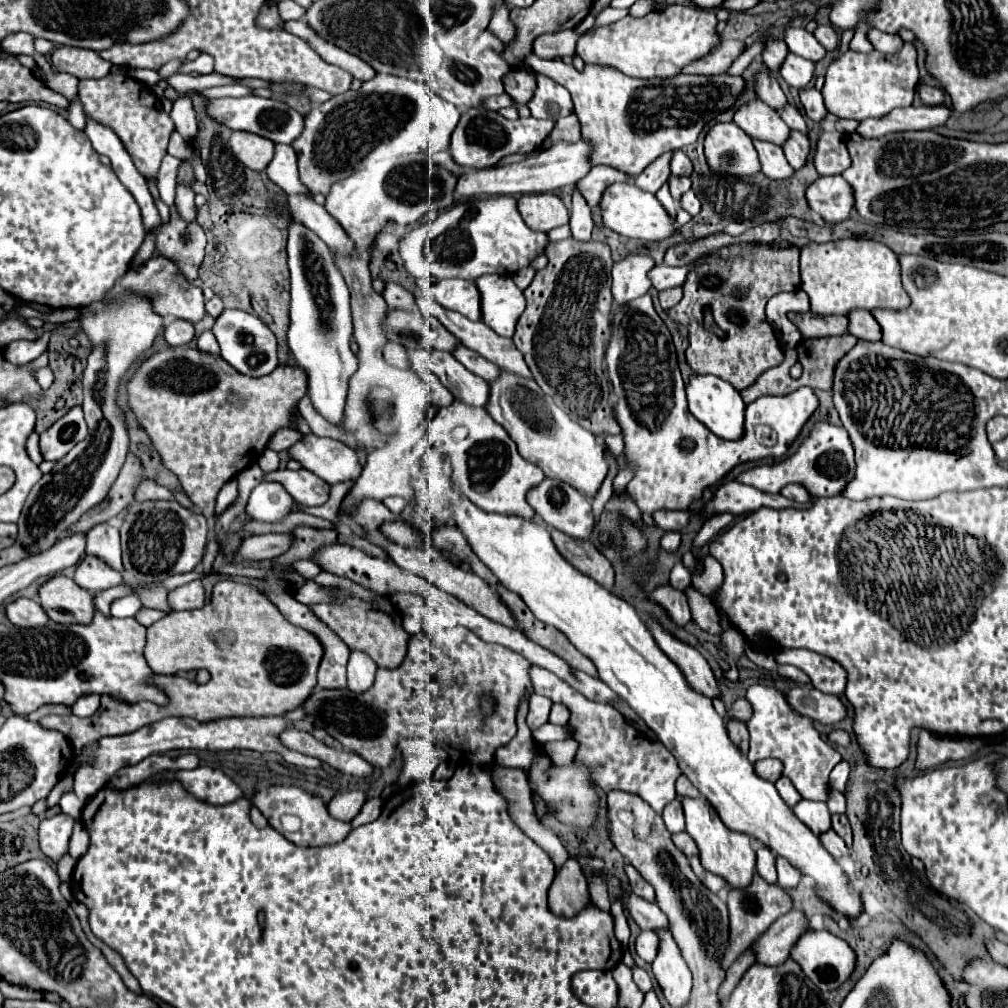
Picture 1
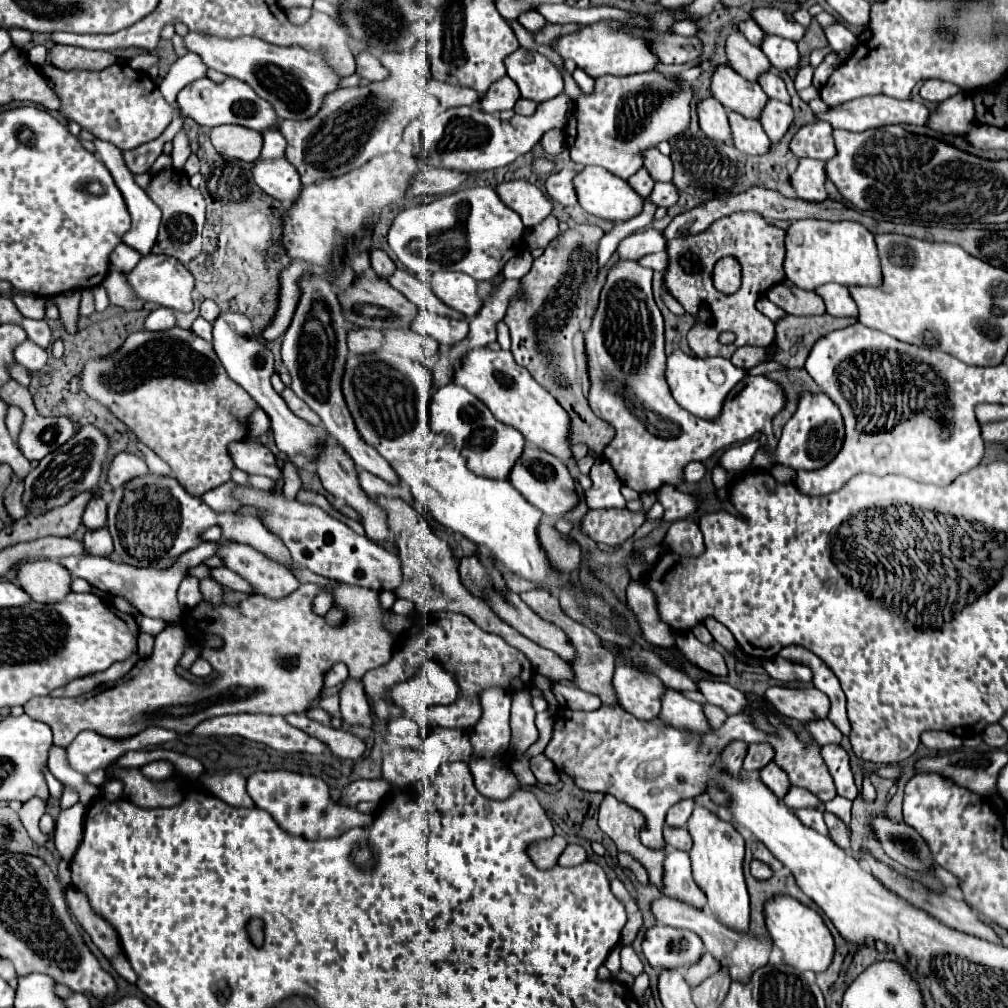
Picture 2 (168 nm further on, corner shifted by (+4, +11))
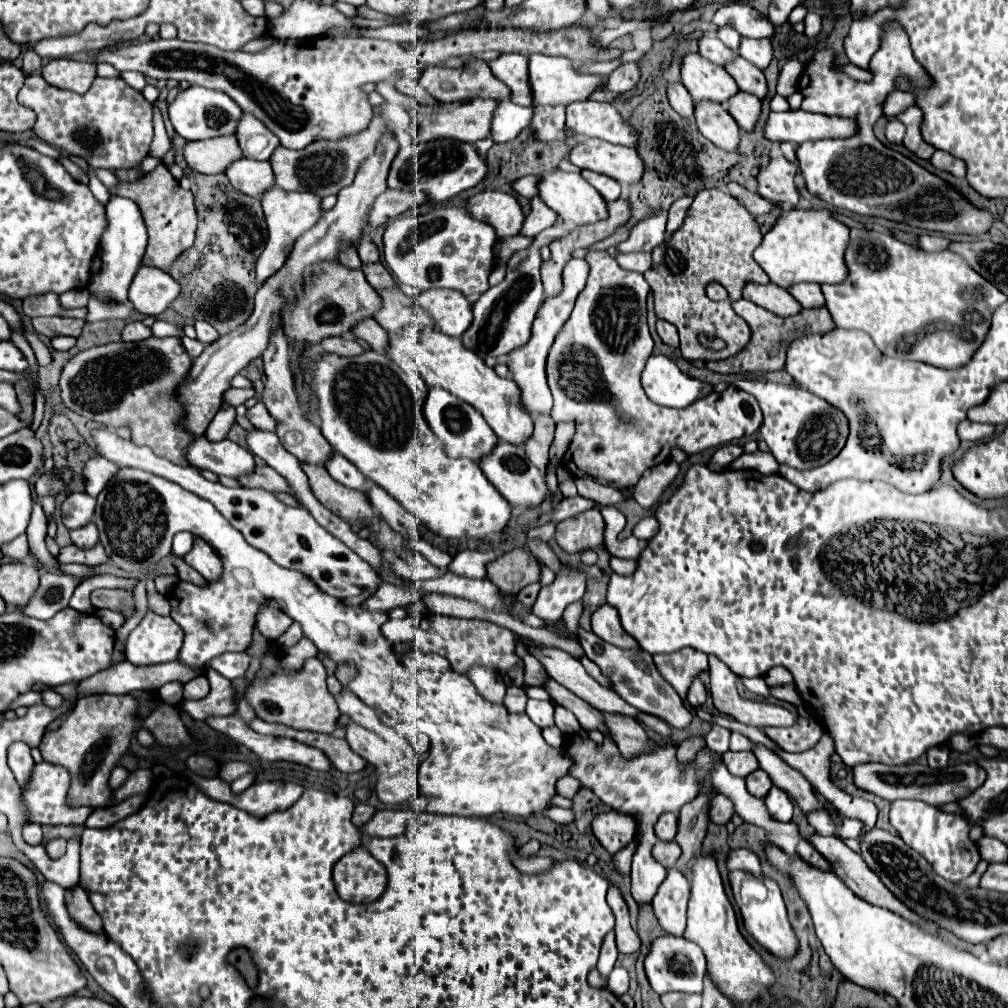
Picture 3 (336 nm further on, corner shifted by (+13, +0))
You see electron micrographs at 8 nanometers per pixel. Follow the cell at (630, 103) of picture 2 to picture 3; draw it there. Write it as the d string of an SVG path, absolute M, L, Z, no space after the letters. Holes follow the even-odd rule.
M582 171L582 177L594 185L594 189L604 197L606 203L620 199L620 185L614 179L608 179L606 175L596 175L592 171Z

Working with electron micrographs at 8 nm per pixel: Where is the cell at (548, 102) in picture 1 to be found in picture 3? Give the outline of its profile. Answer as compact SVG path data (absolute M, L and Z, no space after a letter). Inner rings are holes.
M500 55L488 61L496 79L504 81L512 89L512 101L530 107L532 95L528 91L528 57L526 55Z

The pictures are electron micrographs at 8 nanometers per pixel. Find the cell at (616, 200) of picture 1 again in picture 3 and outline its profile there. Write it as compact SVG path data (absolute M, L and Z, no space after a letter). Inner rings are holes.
M550 171L542 173L538 181L538 197L556 211L556 215L568 223L568 225L586 225L586 223L596 223L604 219L606 215L606 203L602 195L578 173L566 173L566 171Z

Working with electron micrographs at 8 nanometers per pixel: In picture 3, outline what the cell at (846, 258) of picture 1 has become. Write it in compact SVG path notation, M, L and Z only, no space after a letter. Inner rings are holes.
M790 207L790 209L780 211L774 225L762 237L762 243L756 247L752 257L766 271L770 281L784 289L790 287L792 283L802 283L802 281L818 283L818 285L822 285L822 283L836 285L848 277L848 271L844 267L846 243L848 243L848 227L844 223L840 223L838 219L834 219L834 215L828 209L824 209L824 207Z

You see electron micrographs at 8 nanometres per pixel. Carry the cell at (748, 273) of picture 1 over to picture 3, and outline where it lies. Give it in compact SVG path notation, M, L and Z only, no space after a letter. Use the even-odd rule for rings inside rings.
M716 187L700 191L694 197L682 227L662 245L652 249L652 267L644 273L644 279L654 295L656 317L678 329L684 359L728 359L736 355L744 343L748 343L748 325L734 313L732 303L742 297L744 283L770 281L764 269L752 259L752 251L760 245L760 239L762 233L754 217L744 211L744 207L728 193L726 187ZM708 283L720 283L728 291L728 299L710 301L704 291ZM698 333L720 337L726 341L726 347L722 351L706 349L698 343Z

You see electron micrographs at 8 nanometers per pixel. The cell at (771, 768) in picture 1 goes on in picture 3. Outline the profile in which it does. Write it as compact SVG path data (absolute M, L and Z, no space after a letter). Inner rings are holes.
M726 751L722 755L722 759L724 759L724 765L728 767L728 771L732 775L736 775L736 777L742 777L742 779L758 769L758 761L756 761L754 753L746 753L746 751L732 753L732 751Z

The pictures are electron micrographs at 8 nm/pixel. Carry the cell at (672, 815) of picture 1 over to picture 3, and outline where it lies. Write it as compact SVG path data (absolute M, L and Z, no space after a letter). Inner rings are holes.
M664 813L658 817L654 823L654 833L660 841L674 841L676 835L676 815L674 813Z

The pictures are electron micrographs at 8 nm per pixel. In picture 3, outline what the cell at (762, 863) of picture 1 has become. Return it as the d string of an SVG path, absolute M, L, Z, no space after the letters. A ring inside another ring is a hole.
M732 871L730 875L728 875L728 879L730 879L730 885L732 885L732 893L734 893L734 899L736 899L736 903L738 903L738 907L740 907L740 913L742 913L742 921L744 921L744 927L746 927L746 931L750 933L750 935L754 935L754 939L760 943L760 945L764 945L770 953L774 953L774 955L778 955L778 957L792 957L794 953L796 953L796 935L794 935L794 931L792 931L792 927L790 927L790 923L788 923L788 915L786 915L786 907L784 907L784 901L782 901L782 895L780 895L780 887L776 885L776 881L766 881L766 887L768 887L768 897L762 901L762 903L756 903L754 907L750 907L750 905L744 905L742 901L740 901L740 881L746 877L746 873L744 871Z

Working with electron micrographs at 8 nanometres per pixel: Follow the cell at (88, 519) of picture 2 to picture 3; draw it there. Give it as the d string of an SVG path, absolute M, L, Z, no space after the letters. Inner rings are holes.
M70 493L62 503L62 523L68 529L84 527L92 521L92 511L96 507L96 499L88 493Z

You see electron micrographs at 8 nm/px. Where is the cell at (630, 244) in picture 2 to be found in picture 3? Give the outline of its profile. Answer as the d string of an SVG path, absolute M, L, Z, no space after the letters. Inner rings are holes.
M662 209L648 211L644 219L640 219L630 229L630 237L618 243L618 251L652 251L656 245L664 241L666 233L666 213Z

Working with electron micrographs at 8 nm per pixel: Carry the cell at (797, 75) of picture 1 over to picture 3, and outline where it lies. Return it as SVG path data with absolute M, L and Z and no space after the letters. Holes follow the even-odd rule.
M742 39L738 55L754 63L758 69L766 69L774 59L774 49L770 39Z

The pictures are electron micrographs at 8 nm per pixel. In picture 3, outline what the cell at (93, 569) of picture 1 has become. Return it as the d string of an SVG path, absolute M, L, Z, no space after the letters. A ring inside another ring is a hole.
M88 523L86 527L80 527L80 529L72 529L70 537L72 537L72 543L78 547L94 547L98 543L98 531L94 523Z

